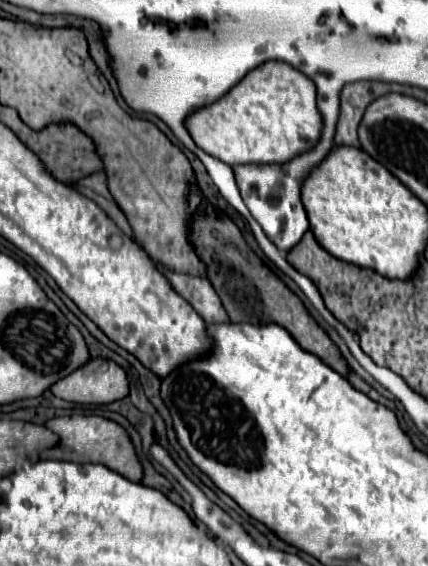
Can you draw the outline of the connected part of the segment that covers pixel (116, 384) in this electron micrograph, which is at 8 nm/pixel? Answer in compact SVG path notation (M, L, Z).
M105 357L89 359L65 379L53 383L51 393L73 403L111 403L129 393L125 371Z

